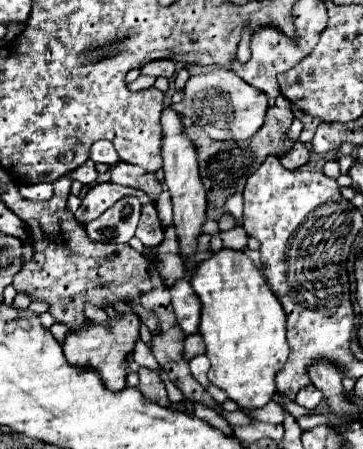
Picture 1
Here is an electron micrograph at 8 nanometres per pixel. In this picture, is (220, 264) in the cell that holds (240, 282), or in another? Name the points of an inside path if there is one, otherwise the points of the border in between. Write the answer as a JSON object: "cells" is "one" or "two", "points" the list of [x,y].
{"cells":"one","points":[[227,275]]}

